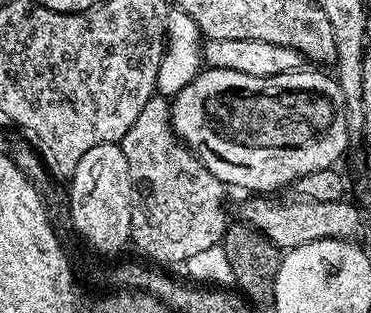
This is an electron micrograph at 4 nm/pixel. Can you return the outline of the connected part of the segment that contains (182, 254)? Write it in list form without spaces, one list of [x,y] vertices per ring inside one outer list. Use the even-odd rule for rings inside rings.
[[[154,96],[141,107],[141,115],[125,131],[121,142],[125,151],[125,163],[129,163],[131,180],[131,240],[134,248],[139,248],[147,257],[164,261],[167,265],[186,263],[208,247],[220,244],[223,232],[229,224],[227,205],[223,202],[225,186],[223,182],[199,162],[199,158],[180,141],[171,126],[171,102],[168,98]]]

